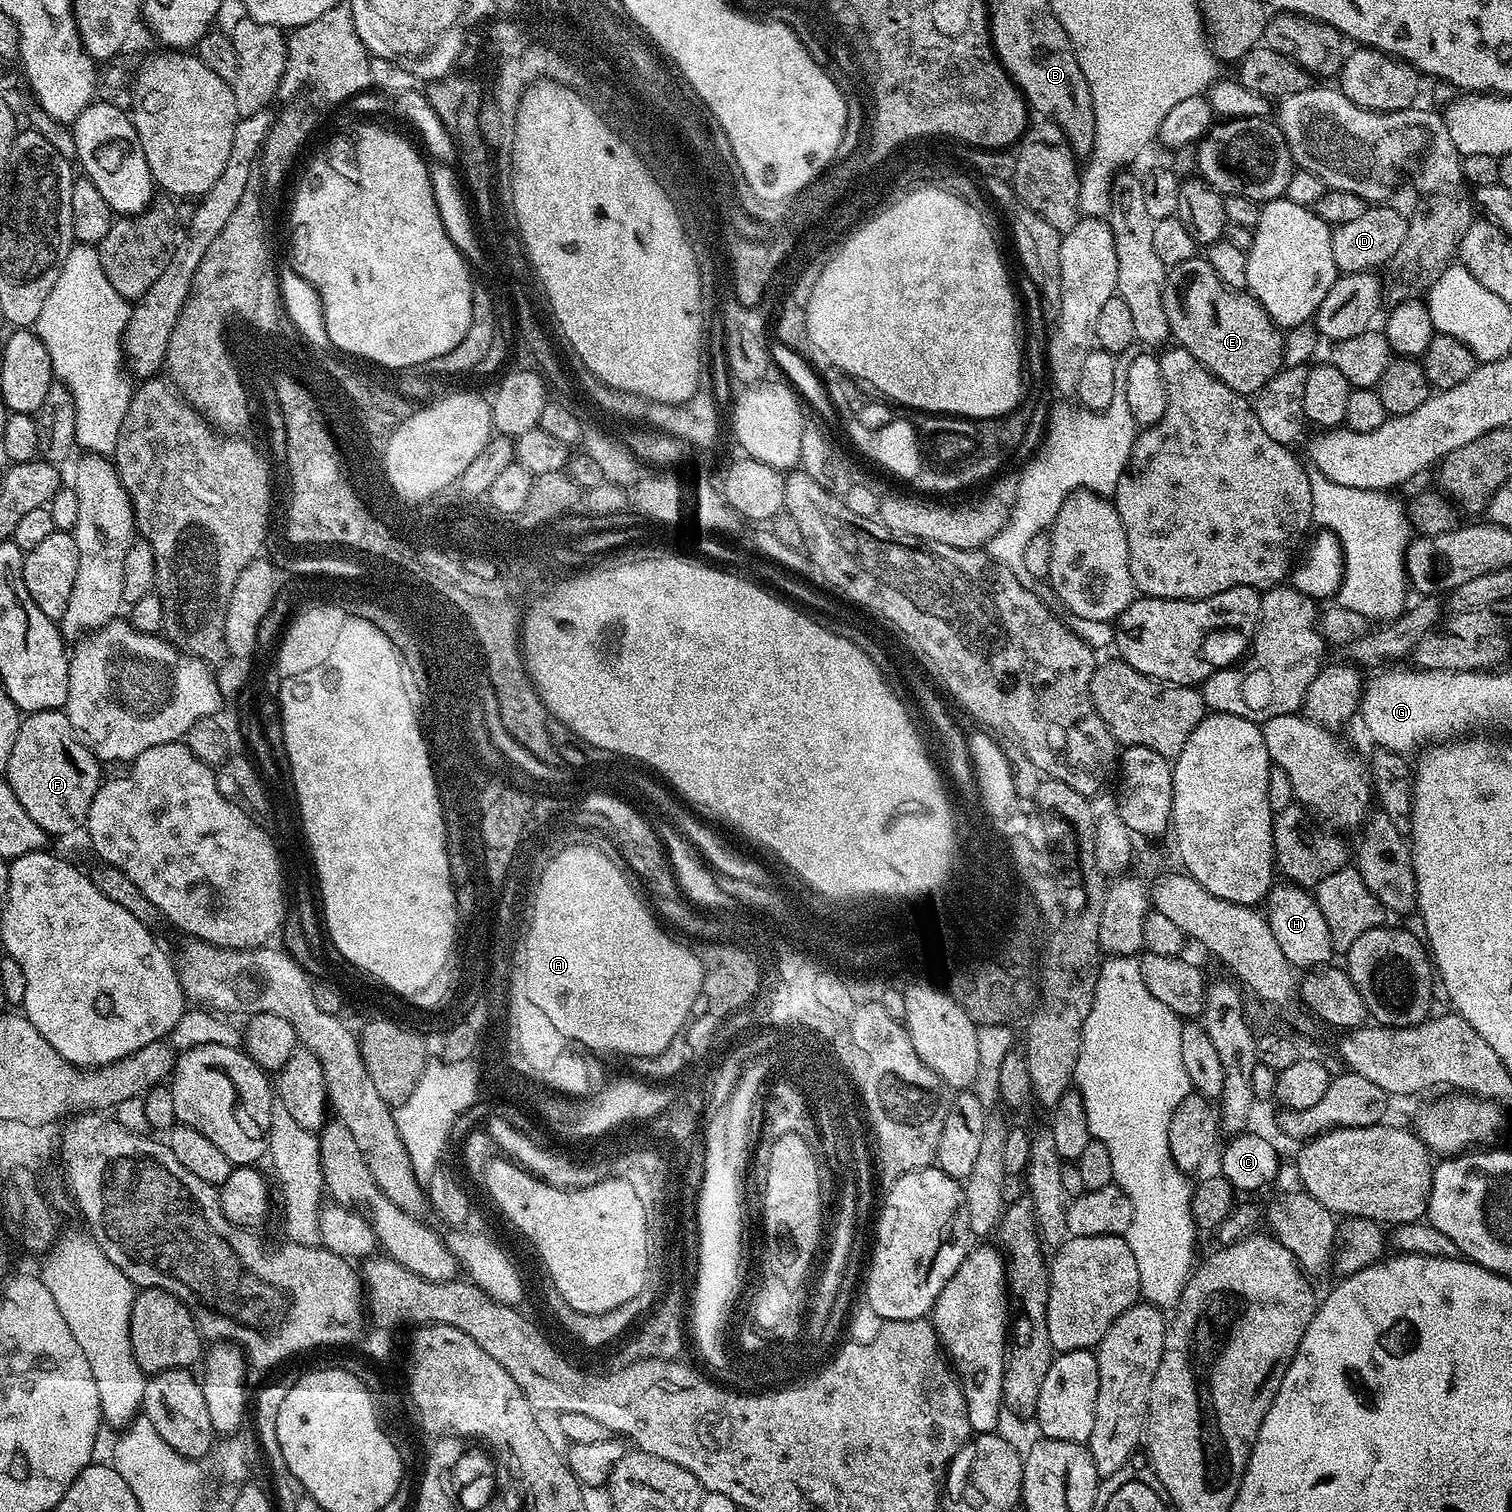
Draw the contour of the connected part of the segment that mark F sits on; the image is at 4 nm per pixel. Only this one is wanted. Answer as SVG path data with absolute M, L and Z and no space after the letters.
M63 710L29 712L18 726L18 738L14 738L14 750L10 750L10 762L6 779L14 790L22 810L42 826L49 837L68 836L85 827L90 814L90 802L98 794L102 783L101 761L74 734L70 718Z

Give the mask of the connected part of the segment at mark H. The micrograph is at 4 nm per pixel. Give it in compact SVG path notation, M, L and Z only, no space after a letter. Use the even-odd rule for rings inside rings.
M1280 882L1273 887L1266 897L1266 915L1270 930L1274 930L1274 939L1282 954L1292 964L1293 969L1319 970L1329 963L1334 956L1330 926L1326 926L1326 918L1322 918L1322 910L1318 910L1315 895L1299 884Z

